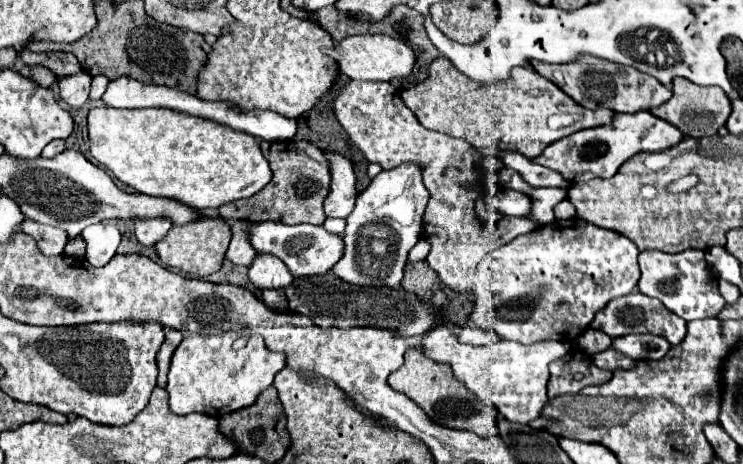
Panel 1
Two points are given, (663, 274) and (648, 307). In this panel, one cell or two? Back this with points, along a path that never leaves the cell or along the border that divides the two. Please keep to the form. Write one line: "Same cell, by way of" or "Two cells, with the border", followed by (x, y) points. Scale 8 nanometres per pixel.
Two cells, with the border (638, 291), (651, 298), (659, 299), (660, 303), (663, 303), (663, 306), (668, 311), (680, 316), (687, 322)

